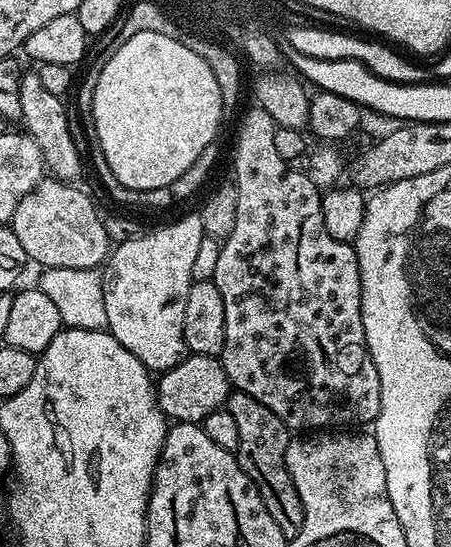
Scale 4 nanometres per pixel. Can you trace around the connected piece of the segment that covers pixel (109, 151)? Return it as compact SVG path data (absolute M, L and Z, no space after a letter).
M146 31L145 33L137 33L137 37L129 37L129 41L125 41L125 45L121 45L121 49L117 49L117 53L113 53L109 57L109 61L103 66L97 77L97 85L93 93L93 121L97 129L103 160L109 165L113 177L117 177L118 181L134 191L170 188L171 183L177 181L177 177L181 177L181 173L185 173L185 169L189 169L189 165L193 165L193 161L197 161L197 157L201 157L203 150L216 142L215 134L218 133L219 122L223 118L225 118L225 112L221 89L217 89L217 77L213 77L211 66L193 49L187 48L179 39L169 37L165 33Z

